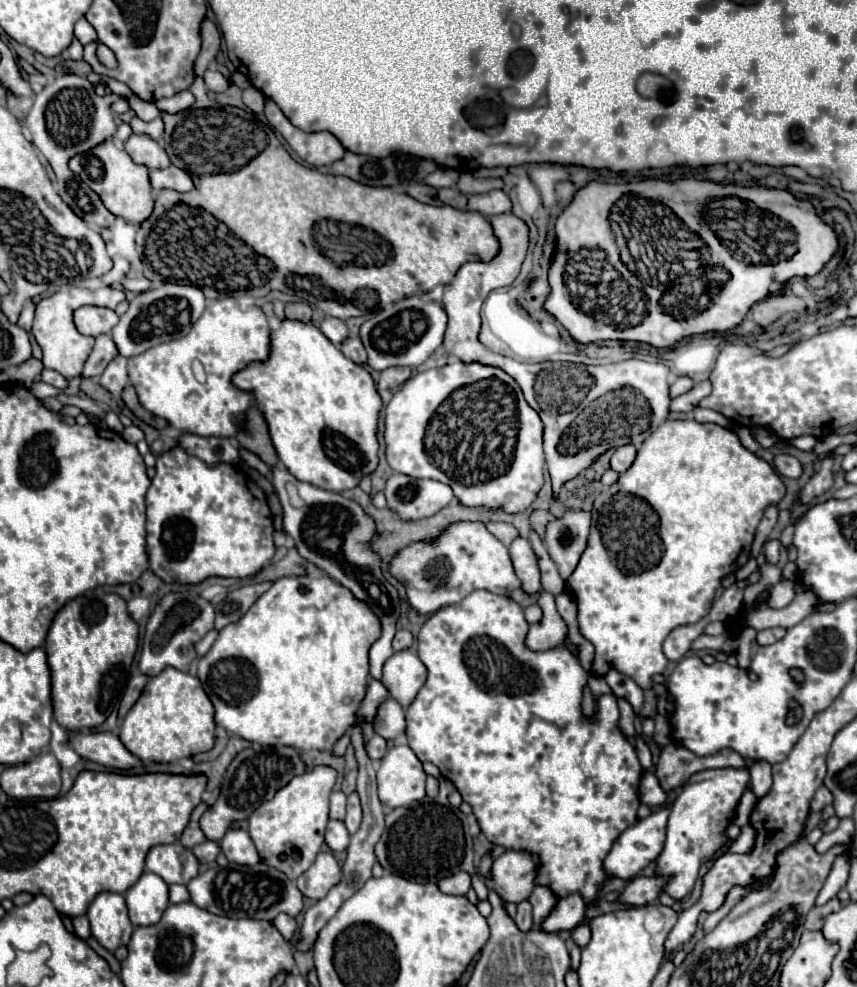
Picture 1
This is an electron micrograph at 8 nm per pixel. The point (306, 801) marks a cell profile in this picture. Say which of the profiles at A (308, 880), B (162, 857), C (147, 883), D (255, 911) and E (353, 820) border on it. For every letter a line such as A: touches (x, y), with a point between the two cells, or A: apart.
A: touches (311, 864)
B: apart
C: apart
D: touches (278, 869)
E: apart

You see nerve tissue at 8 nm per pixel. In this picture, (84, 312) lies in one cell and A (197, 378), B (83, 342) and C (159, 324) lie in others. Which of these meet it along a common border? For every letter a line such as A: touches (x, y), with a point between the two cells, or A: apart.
A: apart
B: touches (82, 305)
C: touches (114, 325)

